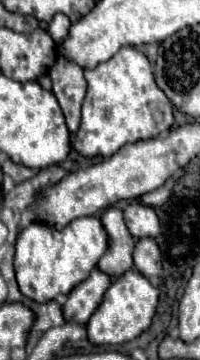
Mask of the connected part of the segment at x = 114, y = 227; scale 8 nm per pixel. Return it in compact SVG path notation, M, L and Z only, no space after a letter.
M114 206L106 208L100 214L100 218L102 218L102 224L104 224L110 240L108 240L108 250L104 252L104 256L98 262L98 268L116 278L134 266L132 252L134 252L136 240L128 232L120 208L114 208Z

